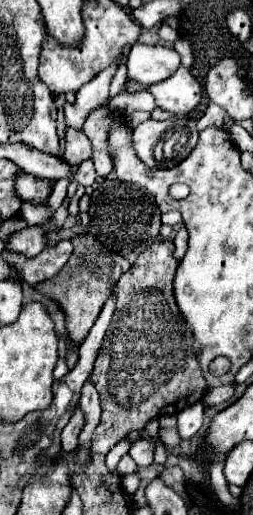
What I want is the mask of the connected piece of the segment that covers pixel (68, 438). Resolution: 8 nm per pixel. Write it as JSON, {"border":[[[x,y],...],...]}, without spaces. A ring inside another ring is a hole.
{"border":[[[80,408],[74,410],[70,422],[62,430],[62,452],[72,452],[78,446],[78,434],[84,426],[84,414]]]}

